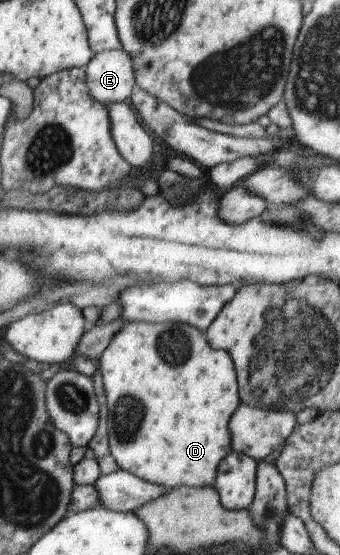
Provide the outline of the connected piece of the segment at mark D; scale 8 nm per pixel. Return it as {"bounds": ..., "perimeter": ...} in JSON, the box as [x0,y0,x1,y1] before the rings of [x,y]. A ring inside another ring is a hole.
{"bounds":[97,323,241,490],"perimeter":[[[125,323],[116,332],[116,336],[110,340],[106,350],[98,358],[97,369],[102,374],[102,384],[104,384],[104,392],[106,393],[110,452],[119,468],[148,482],[164,485],[167,490],[182,485],[189,487],[214,487],[218,465],[232,451],[228,422],[230,422],[230,416],[236,412],[236,409],[241,404],[236,370],[234,370],[234,363],[232,358],[230,358],[230,353],[224,349],[212,348],[206,340],[205,332],[198,330],[193,325],[184,323]]]}

